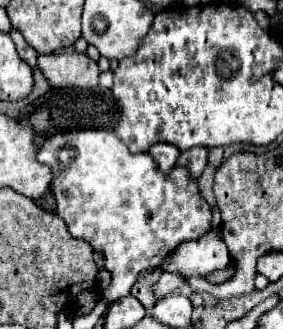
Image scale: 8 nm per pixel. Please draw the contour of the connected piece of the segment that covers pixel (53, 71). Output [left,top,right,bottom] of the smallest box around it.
[38,53,98,89]

